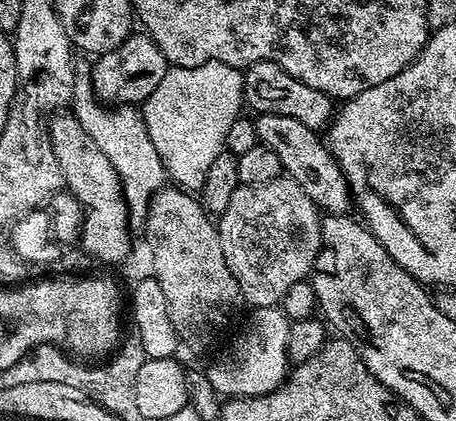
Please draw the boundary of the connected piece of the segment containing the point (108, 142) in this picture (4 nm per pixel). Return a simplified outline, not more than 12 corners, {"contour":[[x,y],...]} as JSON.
{"contour":[[76,74],[73,114],[123,181],[142,232],[169,179],[142,114]]}

